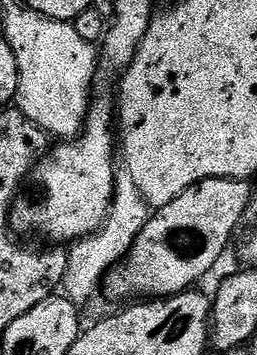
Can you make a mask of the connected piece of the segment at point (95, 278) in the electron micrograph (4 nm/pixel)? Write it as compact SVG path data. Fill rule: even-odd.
M128 173L118 174L117 188L113 191L113 206L109 209L109 218L98 231L80 240L74 246L77 247L74 251L68 252L69 264L63 284L64 294L74 301L82 301L81 299L91 298L96 291L100 292L105 276L133 248L133 242L137 240L143 227L147 225L150 214L149 202L143 197L143 193L139 193L132 176Z

